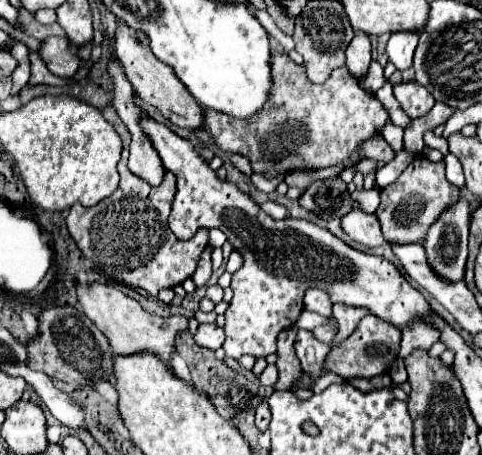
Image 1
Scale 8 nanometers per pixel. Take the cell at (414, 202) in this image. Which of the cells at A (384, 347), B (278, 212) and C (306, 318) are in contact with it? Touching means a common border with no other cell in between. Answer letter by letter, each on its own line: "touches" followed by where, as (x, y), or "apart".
A: apart
B: apart
C: apart

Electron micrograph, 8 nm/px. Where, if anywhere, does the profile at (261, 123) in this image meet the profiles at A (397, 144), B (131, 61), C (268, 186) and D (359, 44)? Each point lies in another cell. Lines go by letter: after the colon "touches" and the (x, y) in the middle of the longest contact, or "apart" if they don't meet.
A: touches (383, 127)
B: touches (203, 120)
C: touches (266, 177)
D: touches (350, 72)

